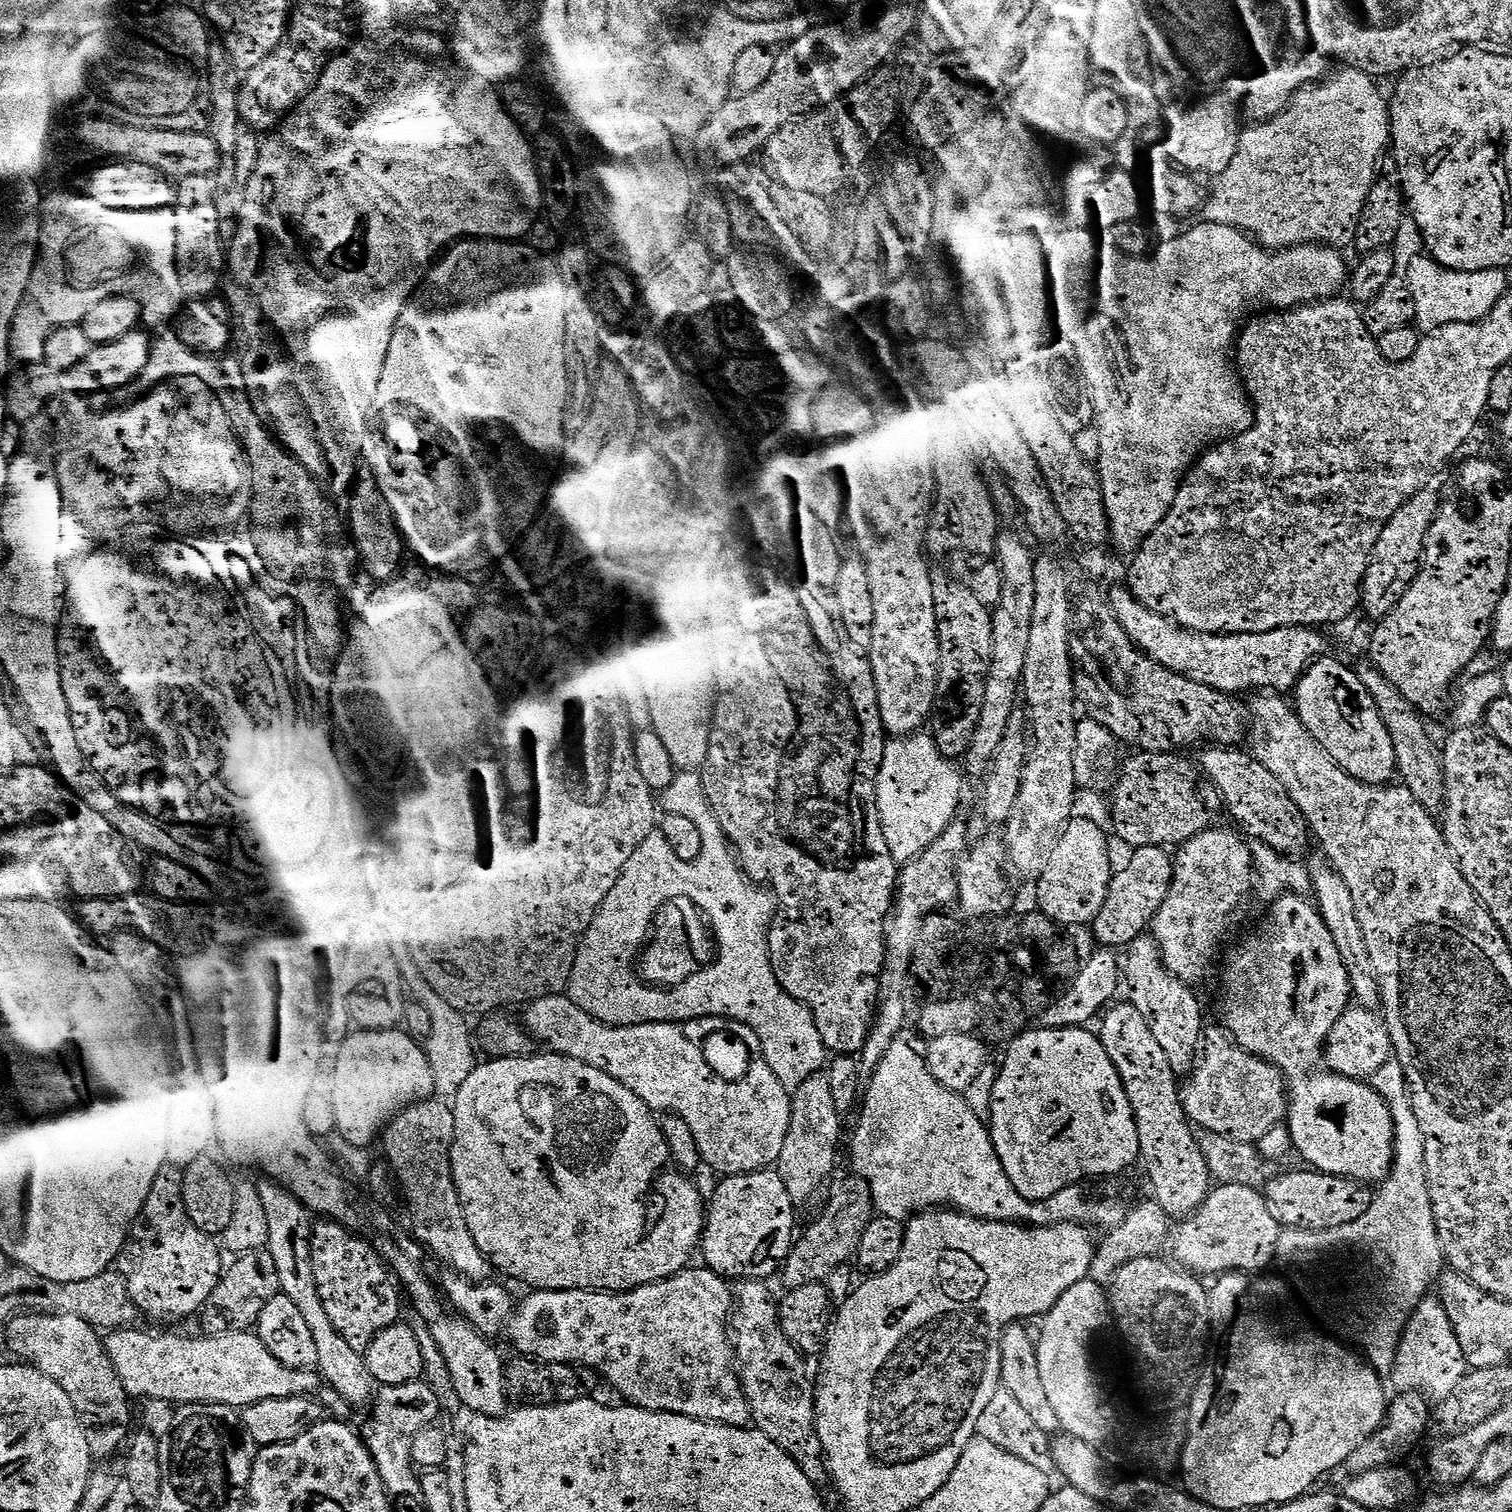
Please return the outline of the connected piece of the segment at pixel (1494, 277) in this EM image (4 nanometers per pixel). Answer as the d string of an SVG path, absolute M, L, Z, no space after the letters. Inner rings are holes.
M1431 258L1414 261L1408 268L1406 283L1414 294L1419 331L1431 334L1451 324L1474 324L1483 320L1509 291L1508 276L1509 273L1503 268L1481 272L1455 272L1443 268L1437 260Z

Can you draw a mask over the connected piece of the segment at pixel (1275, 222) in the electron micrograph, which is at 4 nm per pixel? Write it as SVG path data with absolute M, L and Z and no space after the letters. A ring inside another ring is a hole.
M1344 70L1344 73L1333 84L1328 83L1319 83L1317 86L1309 87L1299 93L1296 99L1275 119L1257 123L1255 126L1248 126L1252 128L1245 127L1241 131L1238 154L1234 158L1234 162L1230 162L1228 169L1219 177L1218 183L1220 183L1221 188L1217 196L1209 195L1202 209L1203 219L1207 223L1230 226L1231 228L1237 228L1239 232L1247 232L1253 240L1263 244L1265 249L1268 250L1297 248L1300 244L1318 244L1321 246L1351 245L1355 241L1356 227L1365 213L1371 188L1374 187L1378 179L1380 159L1386 156L1390 148L1392 139L1390 104L1386 96L1380 93L1380 88L1376 85L1379 83L1365 72Z

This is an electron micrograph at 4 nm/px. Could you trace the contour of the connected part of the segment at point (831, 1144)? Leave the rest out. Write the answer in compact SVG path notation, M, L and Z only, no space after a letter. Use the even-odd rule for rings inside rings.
M816 1073L795 1089L791 1129L778 1161L778 1171L793 1197L814 1195L831 1176L838 1162L842 1138L840 1116L842 1112L834 1102L832 1081L827 1075Z

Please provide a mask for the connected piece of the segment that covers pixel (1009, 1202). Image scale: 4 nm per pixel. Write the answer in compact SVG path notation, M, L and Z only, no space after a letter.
M905 1030L900 1035L894 1038L894 1042L889 1046L883 1059L880 1063L875 1065L875 1068L871 1071L872 1082L867 1083L866 1091L862 1096L862 1104L864 1100L864 1109L860 1112L860 1125L856 1128L856 1145L853 1146L852 1152L856 1155L856 1168L854 1168L855 1175L860 1176L870 1186L872 1191L872 1203L875 1211L879 1215L886 1218L894 1218L895 1220L907 1221L909 1218L929 1210L940 1210L945 1206L951 1206L953 1209L967 1212L970 1216L980 1216L983 1220L1006 1220L1009 1222L1040 1222L1048 1215L1048 1205L1044 1202L1033 1202L1026 1198L1019 1196L998 1154L996 1153L996 1146L992 1141L992 1133L989 1125L984 1124L976 1117L976 1112L967 1104L965 1097L959 1092L952 1092L950 1089L944 1088L935 1080L934 1074L928 1069L928 1061L925 1053L920 1052L916 1047L922 1044L921 1037L913 1034L911 1031Z

